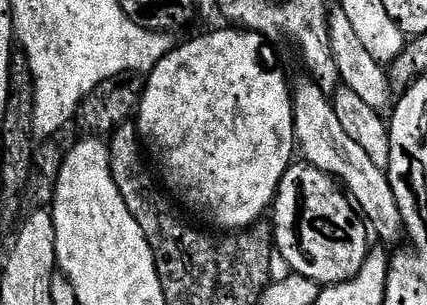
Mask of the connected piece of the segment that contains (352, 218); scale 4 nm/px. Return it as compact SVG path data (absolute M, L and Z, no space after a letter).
M307 163L301 164L301 166L301 169L299 167L288 169L270 210L275 252L278 254L279 260L281 257L292 268L289 270L295 276L315 281L321 287L352 281L362 271L363 264L366 263L368 257L370 250L369 226L366 224L365 218L358 212L356 205L350 200L348 193L342 188L340 181L327 174L326 171L320 171Z

